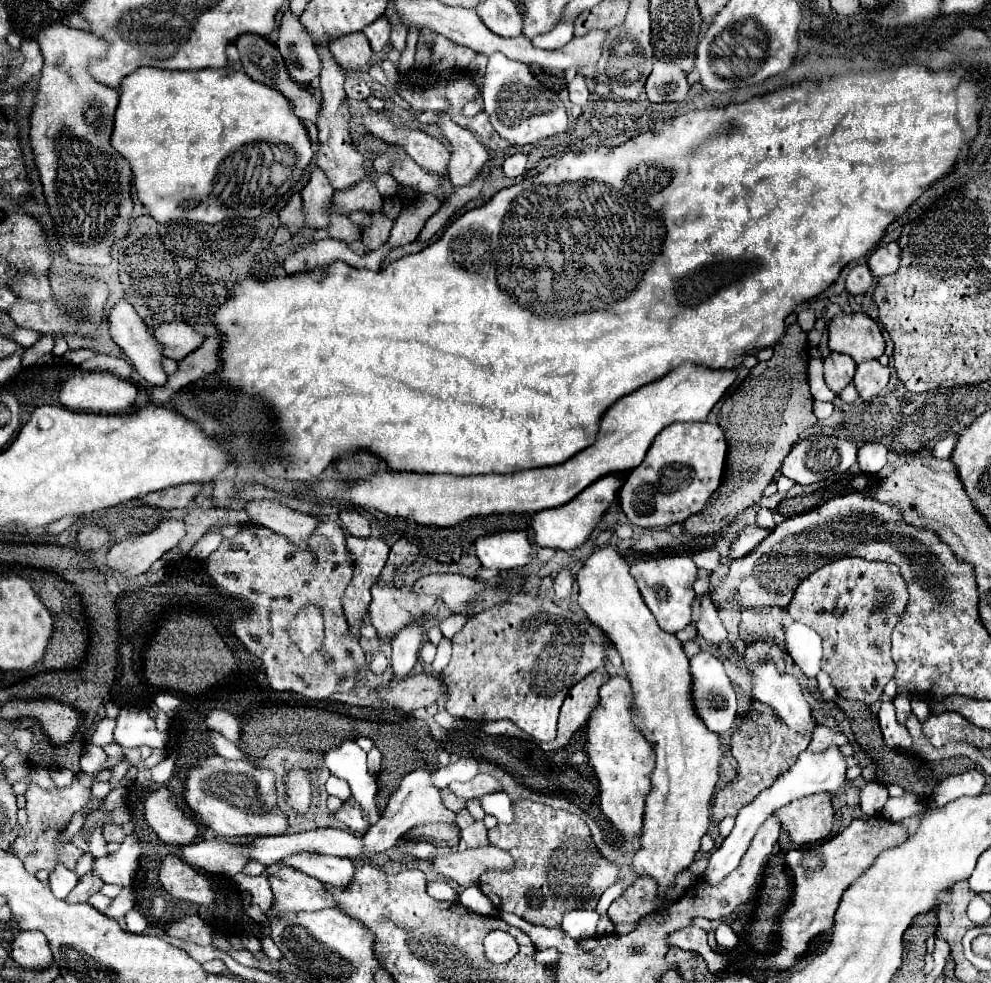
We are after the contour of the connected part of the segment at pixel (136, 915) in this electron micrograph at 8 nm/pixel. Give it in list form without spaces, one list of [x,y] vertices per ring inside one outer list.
[[[131,909],[127,915],[125,915],[125,929],[129,931],[129,933],[143,933],[145,929],[147,929],[147,919],[145,919],[145,915],[141,915],[139,911],[135,911],[135,909]]]

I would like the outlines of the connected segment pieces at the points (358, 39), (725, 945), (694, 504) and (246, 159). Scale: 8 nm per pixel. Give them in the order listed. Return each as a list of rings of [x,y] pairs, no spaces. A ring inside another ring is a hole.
[[[351,33],[345,39],[337,39],[329,45],[335,61],[343,71],[357,71],[365,69],[371,63],[371,47],[367,43],[367,37],[363,33]]]
[[[719,923],[717,931],[715,931],[715,937],[717,937],[717,943],[719,943],[719,947],[723,951],[733,951],[737,947],[737,943],[739,943],[735,931],[727,923]]]
[[[673,423],[665,427],[653,441],[643,463],[629,471],[619,501],[629,519],[637,527],[663,527],[683,523],[691,515],[703,511],[713,493],[721,485],[727,457],[725,433],[713,423]],[[665,467],[665,483],[661,483]]]
[[[141,67],[123,79],[119,91],[121,95],[113,119],[111,145],[115,147],[115,151],[119,151],[119,155],[123,155],[123,159],[127,159],[133,173],[137,197],[157,223],[189,219],[213,225],[227,219],[229,209],[219,205],[217,197],[209,197],[209,193],[213,191],[221,161],[239,153],[243,155],[239,163],[239,215],[261,217],[277,205],[279,197],[287,193],[291,185],[301,179],[313,157],[307,131],[303,123],[291,113],[289,101],[279,95],[279,91],[273,91],[271,87],[247,77],[245,71],[233,67],[203,71],[165,71],[155,67]],[[271,167],[281,167],[281,173],[273,173],[273,179],[263,175],[271,171]]]

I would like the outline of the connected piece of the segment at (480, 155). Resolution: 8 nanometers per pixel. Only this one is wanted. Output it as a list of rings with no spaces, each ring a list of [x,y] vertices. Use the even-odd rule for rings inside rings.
[[[439,111],[437,127],[441,129],[443,137],[449,141],[451,149],[451,167],[449,167],[449,181],[453,185],[467,185],[471,183],[483,165],[491,159],[489,151],[477,141],[477,137],[451,121],[449,111]]]

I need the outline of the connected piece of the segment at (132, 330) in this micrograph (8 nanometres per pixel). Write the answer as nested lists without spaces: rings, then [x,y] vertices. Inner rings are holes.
[[[123,299],[109,313],[109,333],[111,339],[123,349],[123,353],[133,361],[137,373],[151,385],[165,385],[167,373],[161,369],[163,351],[153,339],[143,319],[137,315],[133,305]]]

